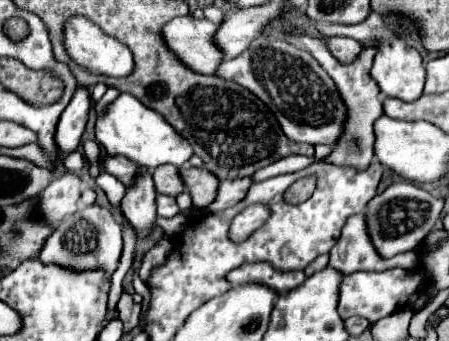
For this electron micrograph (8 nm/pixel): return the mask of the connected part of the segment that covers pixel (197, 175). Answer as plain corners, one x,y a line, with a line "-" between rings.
182,168
180,176
192,196
194,208
204,210
214,202
220,180
212,172
208,172
206,168

